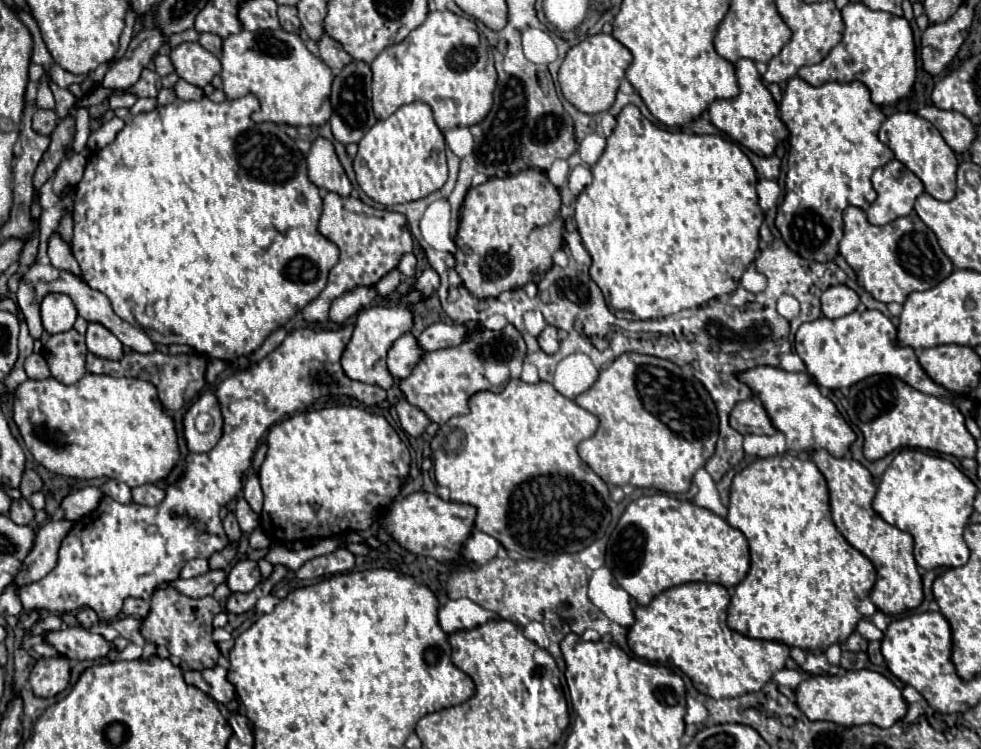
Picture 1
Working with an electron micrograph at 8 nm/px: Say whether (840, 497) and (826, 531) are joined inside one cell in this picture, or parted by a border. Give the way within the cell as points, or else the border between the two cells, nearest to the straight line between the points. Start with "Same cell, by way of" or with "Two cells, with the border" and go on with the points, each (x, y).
Two cells, with the border (811, 458), (827, 481), (831, 514), (837, 530), (841, 532), (853, 548), (862, 552), (872, 562)

